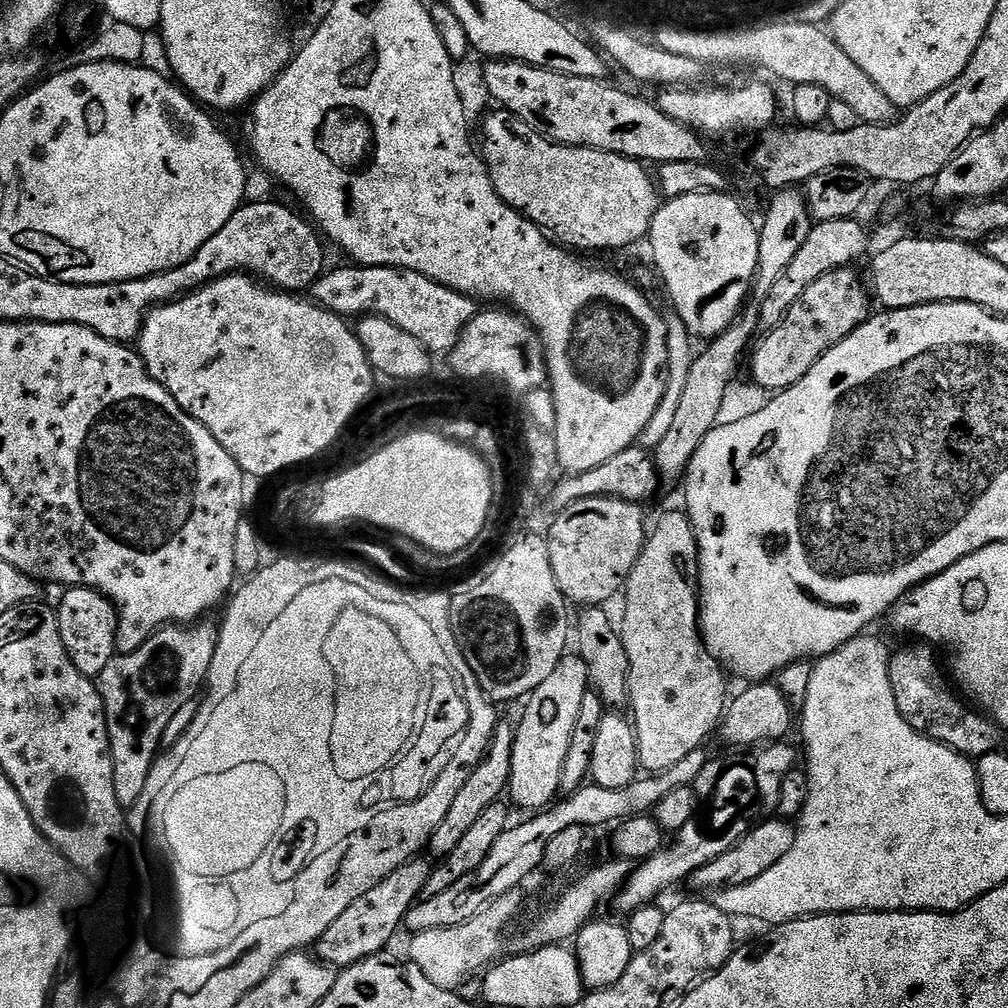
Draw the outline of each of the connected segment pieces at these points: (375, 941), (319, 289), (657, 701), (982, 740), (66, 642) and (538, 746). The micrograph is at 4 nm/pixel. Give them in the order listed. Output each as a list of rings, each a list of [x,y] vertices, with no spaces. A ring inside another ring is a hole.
[[[424,859],[407,860],[402,867],[394,870],[394,874],[382,878],[382,882],[375,884],[367,894],[362,894],[362,898],[350,902],[348,909],[330,925],[330,930],[326,930],[326,934],[322,934],[322,938],[316,941],[315,955],[337,970],[381,955],[387,949],[384,947],[391,942],[392,935],[401,931],[404,915],[421,899],[426,878],[430,878],[434,867],[431,859]]]
[[[390,266],[347,267],[325,271],[312,285],[311,299],[320,307],[330,309],[335,316],[381,316],[394,322],[398,330],[406,330],[406,334],[418,338],[429,353],[451,353],[464,327],[478,315],[478,304],[472,297],[450,290],[414,270]]]
[[[683,511],[668,512],[656,525],[651,525],[650,531],[647,533],[644,549],[638,558],[638,562],[634,562],[634,570],[630,570],[628,582],[622,589],[622,601],[624,600],[624,621],[619,621],[618,631],[622,642],[626,646],[626,658],[628,659],[628,704],[631,719],[634,721],[636,730],[636,741],[638,742],[638,750],[640,751],[640,762],[649,773],[655,774],[665,772],[670,766],[674,766],[674,762],[681,761],[686,758],[686,754],[690,754],[695,748],[701,747],[705,743],[711,732],[715,733],[719,729],[726,711],[726,705],[730,700],[730,691],[728,692],[728,684],[726,673],[714,657],[708,652],[707,646],[704,644],[700,634],[700,559],[698,558],[698,542],[696,535],[692,529],[687,515]]]
[[[923,642],[913,645],[913,648],[904,648],[901,652],[893,651],[888,661],[894,702],[898,702],[902,718],[906,718],[906,722],[910,722],[914,730],[923,732],[939,744],[950,746],[963,756],[979,758],[997,751],[1001,747],[1001,729],[987,715],[973,710],[955,691],[952,693],[948,689],[949,681],[940,677],[940,664],[935,656],[937,653],[929,645]]]
[[[69,588],[63,593],[60,605],[54,611],[58,618],[58,630],[62,634],[62,646],[66,646],[66,654],[70,654],[70,662],[89,678],[98,678],[102,670],[117,655],[116,627],[120,621],[116,617],[116,607],[101,592],[93,588]]]
[[[568,654],[558,662],[558,666],[554,666],[554,674],[550,674],[550,678],[546,678],[546,682],[542,682],[542,686],[535,688],[532,695],[527,697],[526,703],[523,705],[523,707],[525,706],[524,717],[521,718],[520,724],[515,725],[516,741],[512,751],[512,777],[507,791],[507,795],[512,796],[511,803],[513,805],[516,803],[520,808],[544,810],[561,795],[562,766],[566,762],[566,754],[570,750],[574,726],[578,722],[578,710],[582,710],[582,698],[589,690],[588,668],[579,655]]]

